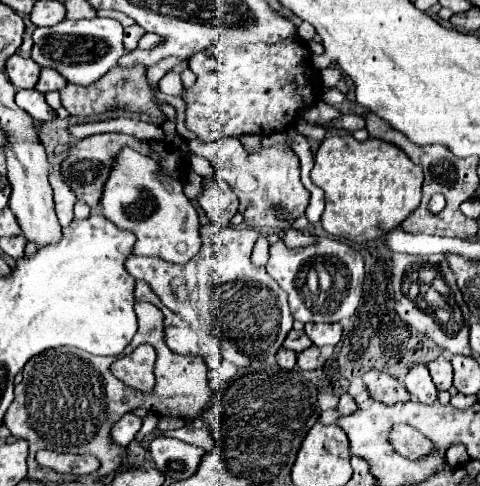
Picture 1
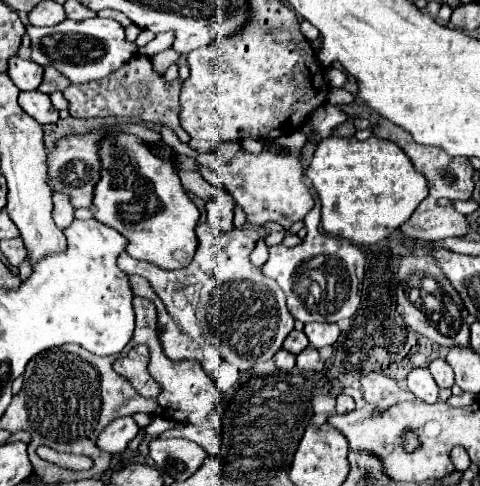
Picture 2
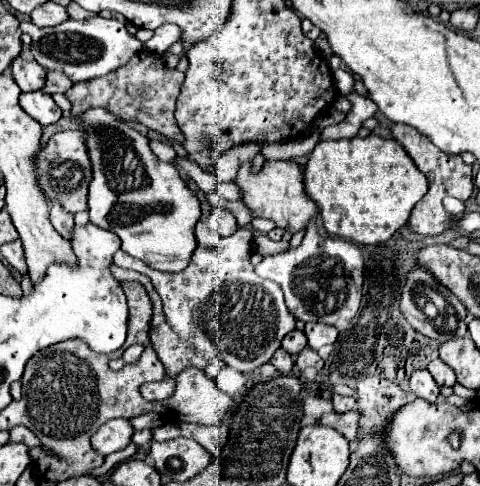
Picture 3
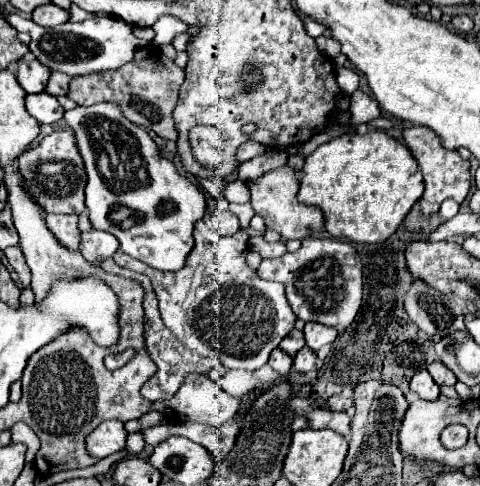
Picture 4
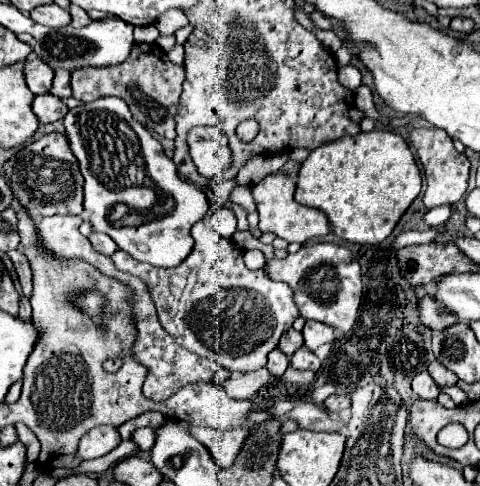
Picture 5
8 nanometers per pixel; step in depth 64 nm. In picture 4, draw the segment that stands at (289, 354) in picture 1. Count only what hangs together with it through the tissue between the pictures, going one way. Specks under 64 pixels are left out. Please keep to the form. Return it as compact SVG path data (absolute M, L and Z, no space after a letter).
M276 348L276 350L272 350L268 364L270 364L278 374L286 376L286 374L288 374L288 370L292 368L292 358L290 358L288 354L284 354L280 348Z

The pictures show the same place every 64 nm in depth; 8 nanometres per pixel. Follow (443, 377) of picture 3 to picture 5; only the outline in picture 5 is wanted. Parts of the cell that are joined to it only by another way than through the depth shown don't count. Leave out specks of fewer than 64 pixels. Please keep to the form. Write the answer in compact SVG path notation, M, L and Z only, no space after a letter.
M430 362L430 366L428 366L428 372L430 372L430 376L434 378L434 382L440 386L440 388L446 388L446 386L456 386L456 382L458 382L458 376L454 374L454 372L450 372L448 368L444 368L440 362Z

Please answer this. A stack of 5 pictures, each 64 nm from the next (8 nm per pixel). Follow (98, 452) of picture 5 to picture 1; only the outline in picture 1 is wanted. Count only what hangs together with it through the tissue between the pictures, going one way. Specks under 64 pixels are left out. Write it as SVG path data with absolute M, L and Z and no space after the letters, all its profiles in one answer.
M128 412L124 418L120 418L120 420L112 426L112 430L110 430L112 442L118 444L118 446L128 446L128 444L134 440L136 432L140 430L140 424L142 424L140 418L134 416L132 412Z

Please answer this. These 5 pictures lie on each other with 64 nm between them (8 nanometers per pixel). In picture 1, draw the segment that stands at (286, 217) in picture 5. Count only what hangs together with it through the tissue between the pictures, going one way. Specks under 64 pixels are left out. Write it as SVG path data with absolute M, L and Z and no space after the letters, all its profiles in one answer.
M222 138L212 144L190 142L190 148L194 154L208 158L216 170L216 176L222 176L238 196L238 212L244 216L248 226L286 230L306 212L310 204L310 192L300 182L300 164L288 146L262 148L250 154L244 150L238 138Z

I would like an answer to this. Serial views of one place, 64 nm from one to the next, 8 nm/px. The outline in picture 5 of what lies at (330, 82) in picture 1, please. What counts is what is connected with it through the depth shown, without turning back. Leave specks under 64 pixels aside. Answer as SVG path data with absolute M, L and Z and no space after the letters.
M340 66L338 68L338 80L342 86L350 88L350 90L356 90L362 82L362 74L356 66Z

